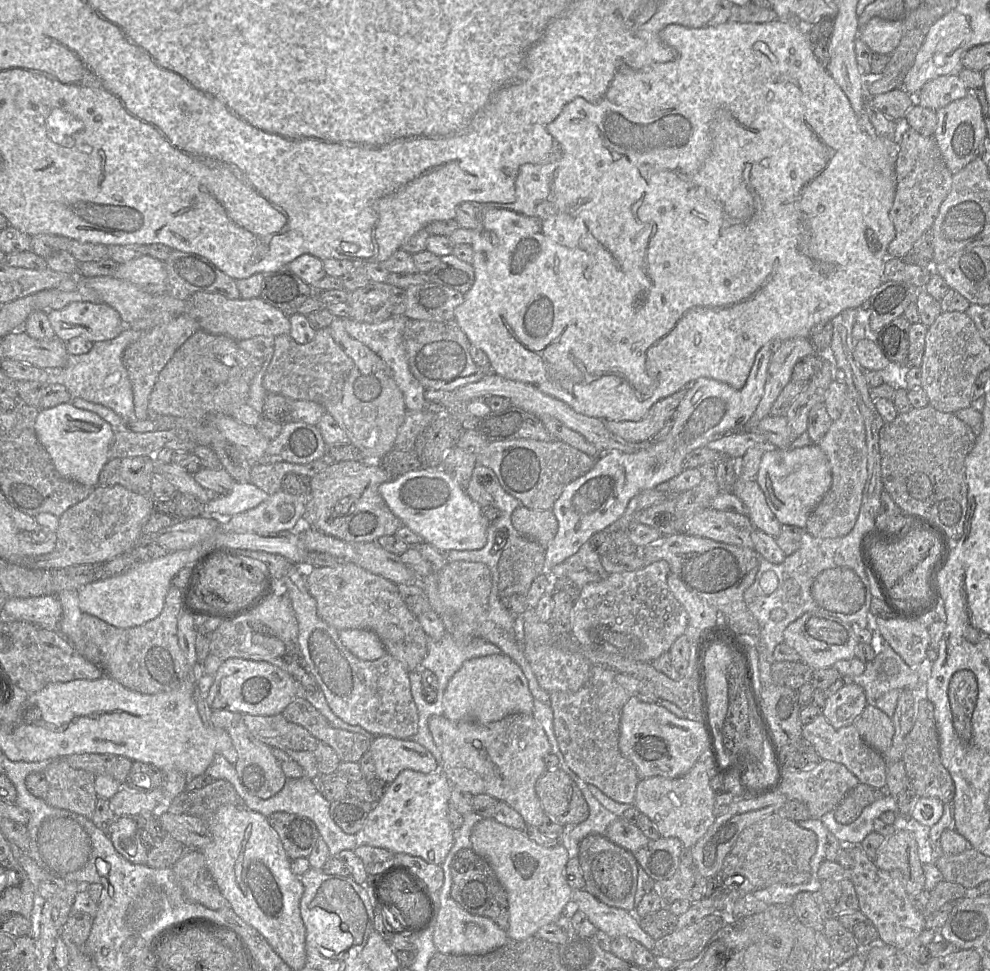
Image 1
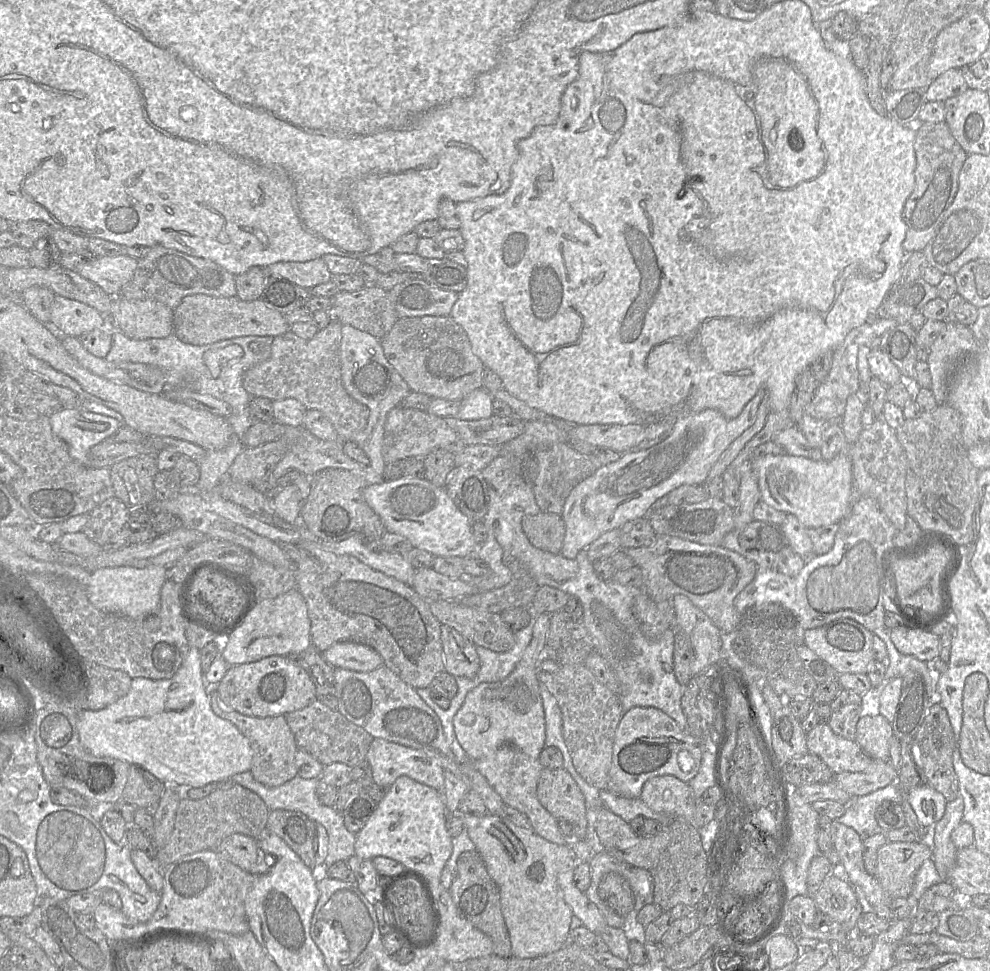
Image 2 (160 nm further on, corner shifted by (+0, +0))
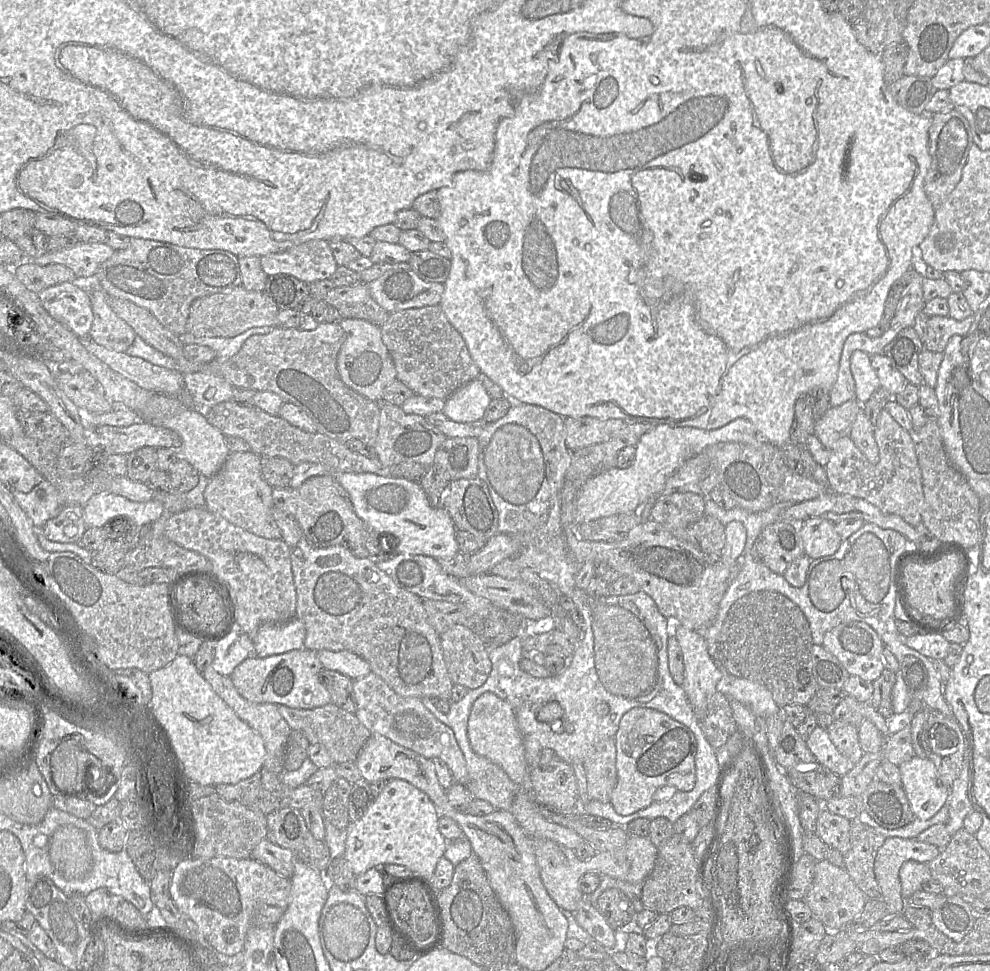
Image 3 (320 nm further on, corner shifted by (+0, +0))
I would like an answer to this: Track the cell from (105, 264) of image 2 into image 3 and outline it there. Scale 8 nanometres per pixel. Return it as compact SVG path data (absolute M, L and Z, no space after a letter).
M76 242L70 247L31 259L36 264L62 264L73 270L78 278L94 280L100 265L111 257L114 249L104 242Z

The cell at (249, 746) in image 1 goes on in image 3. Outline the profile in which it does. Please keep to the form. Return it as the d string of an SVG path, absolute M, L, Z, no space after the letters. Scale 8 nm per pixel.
M212 665L206 667L202 675L217 695L223 699L223 701L237 714L237 716L262 737L266 749L266 756L262 768L278 775L285 771L285 751L292 729L279 713L279 705L249 702L239 694L230 676L219 674Z

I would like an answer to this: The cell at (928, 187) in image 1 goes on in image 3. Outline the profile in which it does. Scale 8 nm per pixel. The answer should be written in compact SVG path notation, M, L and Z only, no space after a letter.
M954 109L949 113L933 114L928 134L931 165L925 179L924 191L934 210L937 210L961 180L969 150L974 142L969 122Z

